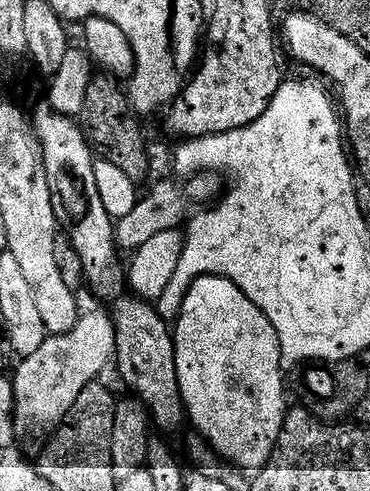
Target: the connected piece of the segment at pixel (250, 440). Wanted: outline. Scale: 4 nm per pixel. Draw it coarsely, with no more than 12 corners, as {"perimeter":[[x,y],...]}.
{"perimeter":[[199,276],[174,321],[187,419],[255,474],[284,429],[270,318]]}

